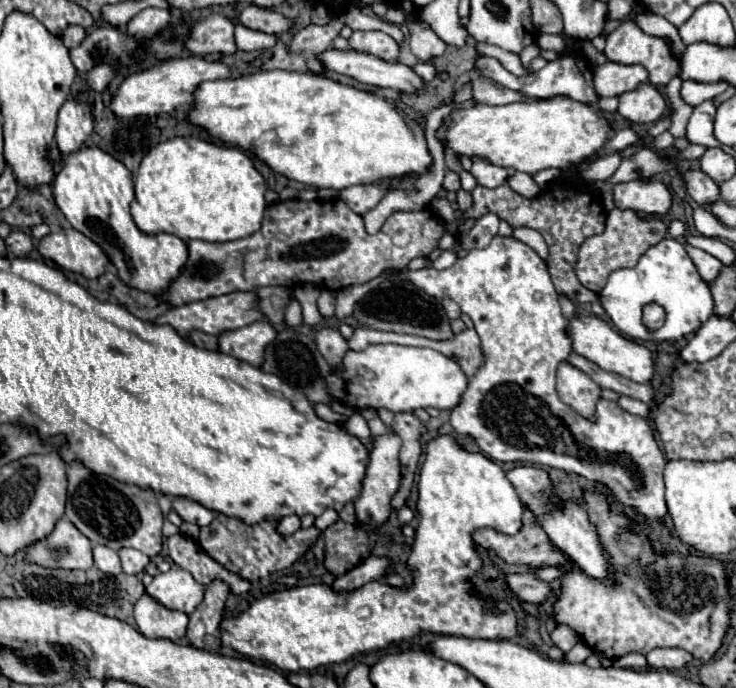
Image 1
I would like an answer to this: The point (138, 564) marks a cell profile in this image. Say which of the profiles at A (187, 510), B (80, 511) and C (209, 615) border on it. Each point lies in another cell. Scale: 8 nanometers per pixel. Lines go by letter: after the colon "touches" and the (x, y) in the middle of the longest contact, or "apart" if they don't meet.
A: apart
B: touches (137, 550)
C: apart

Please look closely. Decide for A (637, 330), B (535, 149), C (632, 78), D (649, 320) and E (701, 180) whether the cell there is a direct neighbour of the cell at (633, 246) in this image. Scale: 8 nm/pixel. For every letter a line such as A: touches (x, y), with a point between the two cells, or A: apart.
A: touches (631, 266)
B: apart
C: apart
D: apart
E: apart

